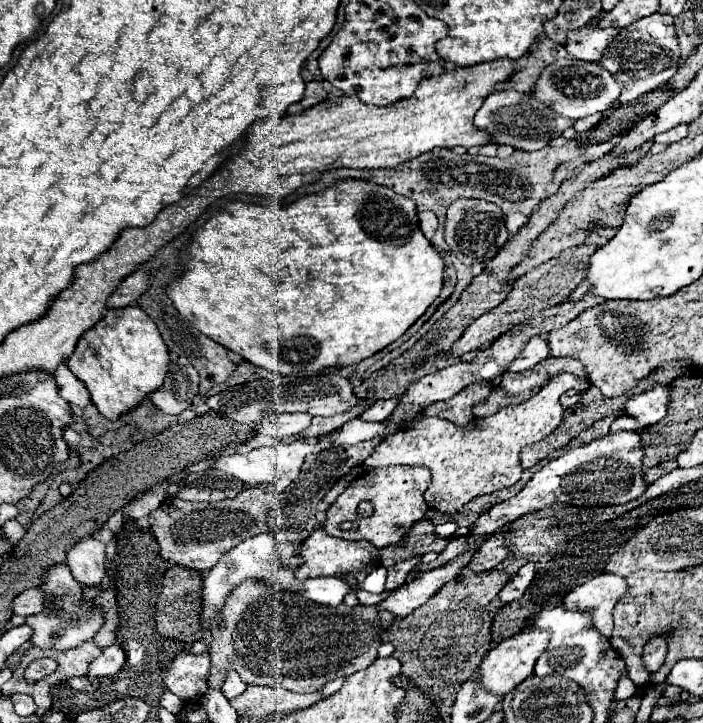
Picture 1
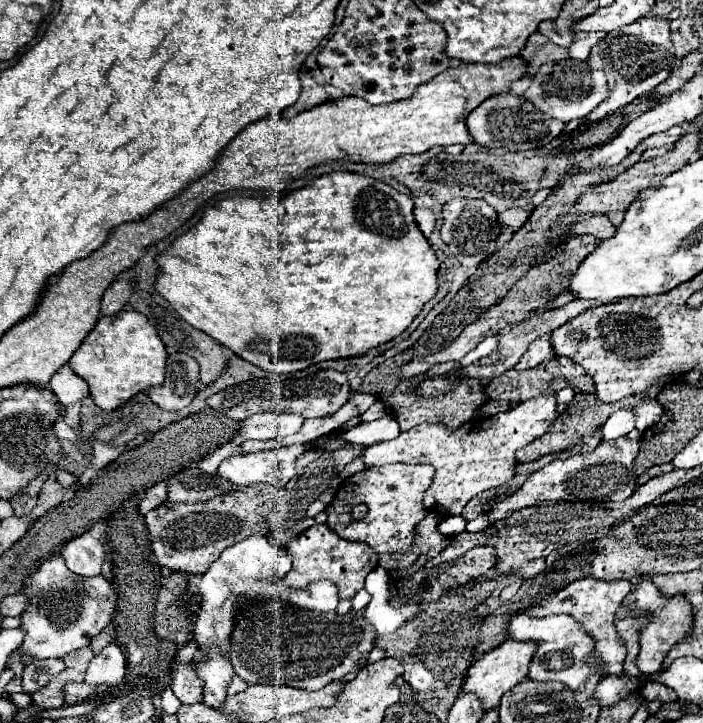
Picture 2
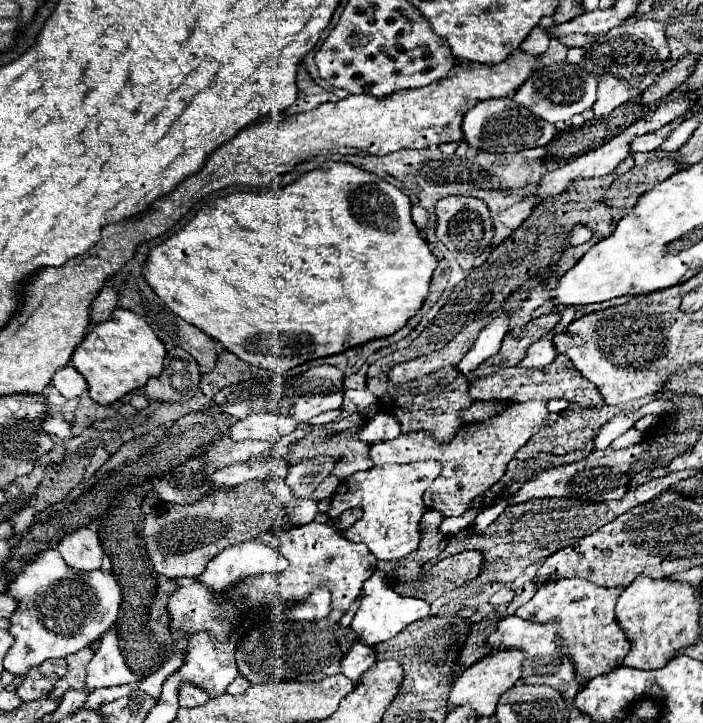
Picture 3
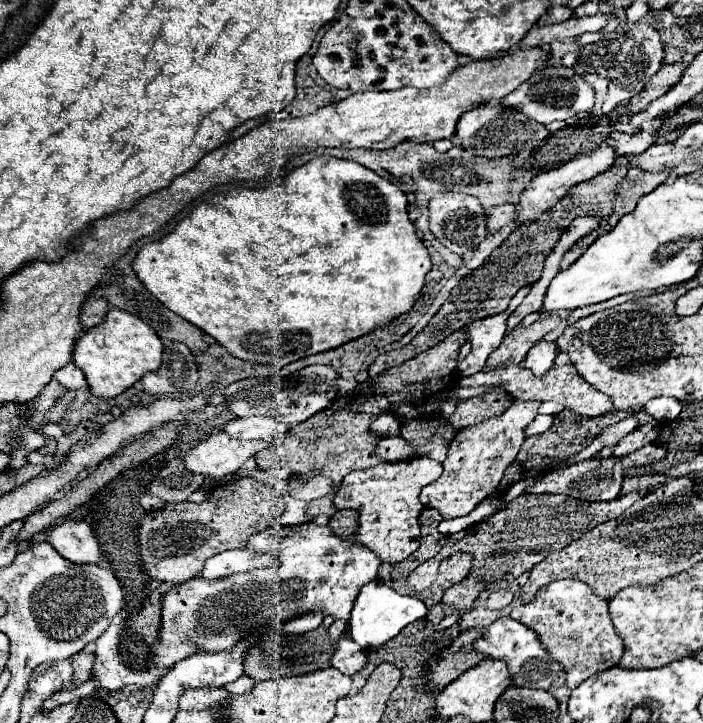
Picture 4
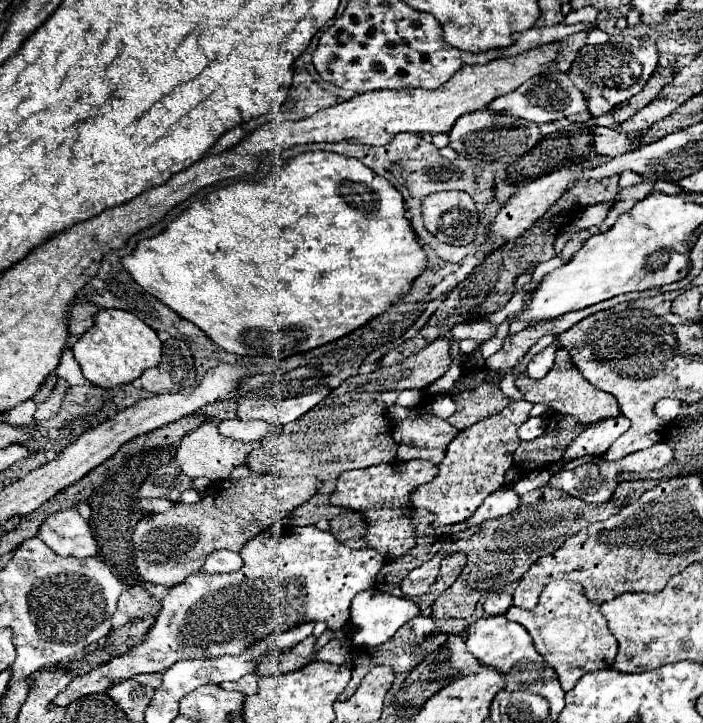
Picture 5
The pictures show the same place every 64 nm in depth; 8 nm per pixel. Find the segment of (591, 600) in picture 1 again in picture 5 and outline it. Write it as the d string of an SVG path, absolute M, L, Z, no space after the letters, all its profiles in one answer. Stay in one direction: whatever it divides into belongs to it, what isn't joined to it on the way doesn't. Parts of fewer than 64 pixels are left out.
M554 580L550 582L538 600L534 610L524 610L512 606L506 612L508 620L516 620L522 624L534 640L538 654L544 658L544 664L554 668L556 678L564 690L570 690L576 680L592 670L610 668L614 662L618 642L610 634L604 616L598 610L598 604L592 604L584 594L582 586L568 580Z

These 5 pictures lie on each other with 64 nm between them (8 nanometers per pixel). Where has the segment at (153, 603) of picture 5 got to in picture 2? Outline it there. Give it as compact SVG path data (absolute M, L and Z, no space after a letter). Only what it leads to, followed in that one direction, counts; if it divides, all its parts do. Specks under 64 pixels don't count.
M110 642L98 656L94 656L86 670L86 682L96 686L118 686L127 683L128 677L124 653L114 642Z

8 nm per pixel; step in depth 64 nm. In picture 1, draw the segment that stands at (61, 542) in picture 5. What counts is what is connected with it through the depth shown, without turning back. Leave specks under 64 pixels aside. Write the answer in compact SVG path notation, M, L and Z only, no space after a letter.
M86 536L84 540L80 540L80 544L74 544L68 550L66 556L66 566L70 568L72 576L86 584L100 584L104 578L104 554L106 554L106 546L102 542L98 542L94 536Z

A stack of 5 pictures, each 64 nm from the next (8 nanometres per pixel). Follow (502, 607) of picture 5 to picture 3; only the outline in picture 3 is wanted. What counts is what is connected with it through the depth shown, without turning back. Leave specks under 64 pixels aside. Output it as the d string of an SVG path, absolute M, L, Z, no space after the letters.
M503 587L497 593L495 593L492 598L490 598L490 604L492 604L492 606L496 606L496 608L498 608L498 606L508 606L514 596L514 591L507 587Z

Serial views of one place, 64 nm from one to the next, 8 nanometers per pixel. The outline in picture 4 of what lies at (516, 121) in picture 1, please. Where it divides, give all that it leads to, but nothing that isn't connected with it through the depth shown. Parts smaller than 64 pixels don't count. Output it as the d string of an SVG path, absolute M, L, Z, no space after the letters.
M482 104L480 108L464 112L464 116L458 120L456 126L456 138L462 150L474 152L476 156L484 158L502 158L508 154L534 150L548 136L550 134L542 124L526 118L522 112L516 112L512 108L502 108L500 104Z

